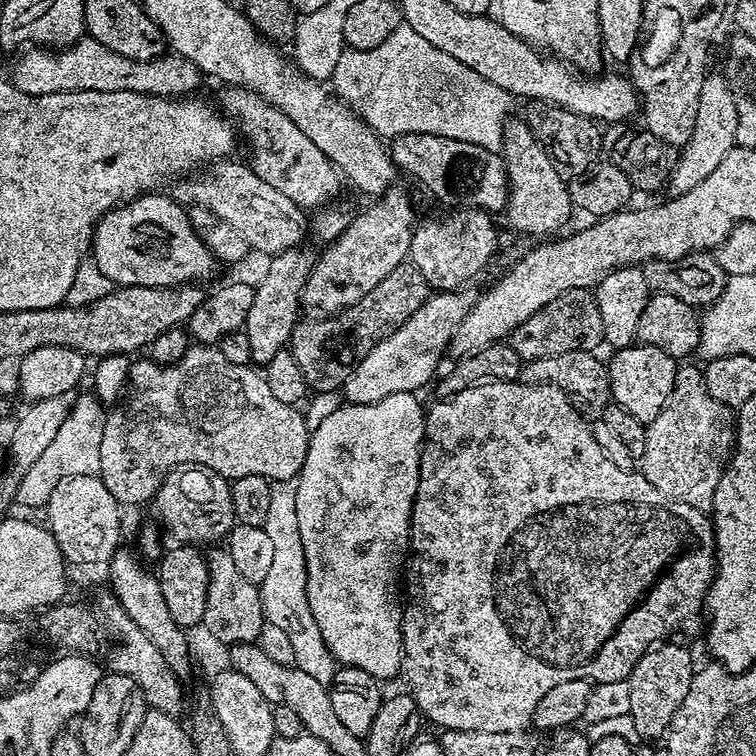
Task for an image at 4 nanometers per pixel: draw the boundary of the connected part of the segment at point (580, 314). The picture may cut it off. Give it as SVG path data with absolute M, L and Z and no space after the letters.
M584 294L580 300L580 304L568 304L565 308L561 306L549 306L538 310L526 322L522 322L522 326L518 326L513 330L510 337L512 349L520 355L521 361L537 360L538 358L546 358L554 354L566 354L567 352L590 352L595 353L596 347L601 347L604 335L602 334L602 318L598 314L598 306L596 305L596 297L592 294Z

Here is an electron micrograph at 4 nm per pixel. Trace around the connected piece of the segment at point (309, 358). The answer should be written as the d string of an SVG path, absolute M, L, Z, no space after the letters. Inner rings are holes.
M401 266L390 270L366 298L354 302L345 312L336 316L312 318L304 324L297 323L292 329L290 351L294 362L302 370L302 378L308 384L313 393L336 392L338 378L343 378L355 368L357 362L378 342L382 342L398 326L418 310L426 299L426 288L415 268ZM337 376L337 380L336 380Z

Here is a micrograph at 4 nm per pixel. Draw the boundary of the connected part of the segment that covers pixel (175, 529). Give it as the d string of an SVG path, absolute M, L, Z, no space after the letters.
M195 466L171 468L160 481L154 505L162 519L168 523L168 532L180 542L216 540L227 537L234 527L232 503L228 494L229 485L213 473Z

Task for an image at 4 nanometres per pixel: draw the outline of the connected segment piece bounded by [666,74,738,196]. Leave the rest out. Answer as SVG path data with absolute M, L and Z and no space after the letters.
M709 74L704 77L702 98L698 102L698 115L694 117L694 134L690 134L690 142L686 142L684 147L679 149L676 162L672 166L672 175L668 177L666 188L667 191L670 190L669 193L672 196L681 196L694 190L694 186L698 186L698 182L703 182L722 162L722 158L726 158L726 154L730 154L730 150L737 147L738 110L736 109L734 92L729 81L723 75L720 76Z

